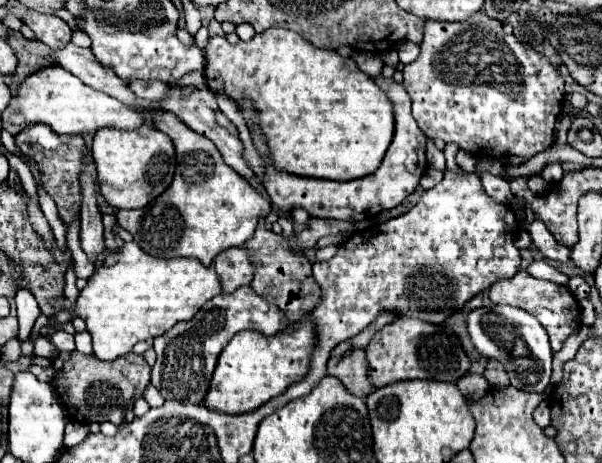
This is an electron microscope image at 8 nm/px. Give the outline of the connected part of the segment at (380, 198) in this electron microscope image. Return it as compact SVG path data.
M376 76L374 82L384 90L384 94L388 96L388 100L394 106L394 140L392 140L380 168L370 176L350 180L350 182L332 182L332 180L300 178L300 176L292 176L286 172L278 172L268 158L266 144L264 144L260 130L254 130L256 126L248 124L252 140L254 140L256 148L260 150L262 158L266 160L264 188L266 188L270 200L280 210L290 212L294 206L302 206L310 212L310 216L316 216L316 218L334 218L334 220L348 220L348 222L356 220L358 222L368 216L376 216L382 210L390 210L390 208L398 206L406 196L410 196L416 190L416 186L422 178L422 172L426 168L426 136L422 134L422 130L416 126L416 120L412 118L410 96L404 90L404 86L396 84L392 78L384 78L384 76Z

